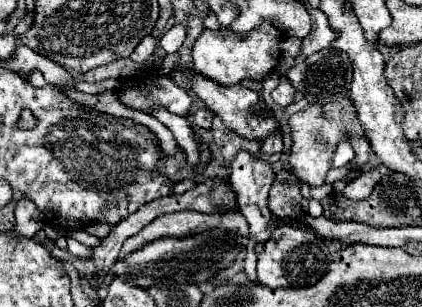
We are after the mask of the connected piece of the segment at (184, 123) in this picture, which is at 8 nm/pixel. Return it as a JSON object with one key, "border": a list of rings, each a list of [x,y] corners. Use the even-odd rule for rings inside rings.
{"border":[[[154,107],[154,109],[150,111],[150,115],[156,117],[160,123],[164,123],[164,125],[172,131],[172,135],[174,135],[176,143],[180,145],[180,149],[186,151],[188,165],[200,167],[200,165],[198,165],[198,163],[200,163],[200,161],[198,161],[198,159],[200,159],[200,149],[198,149],[200,145],[198,145],[198,139],[196,139],[196,133],[194,133],[194,127],[192,127],[190,119],[188,119],[188,117],[174,115],[174,113],[170,113],[166,107]]]}

